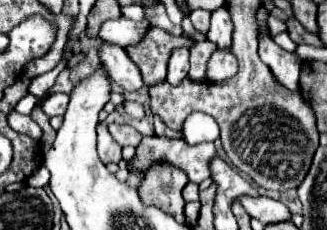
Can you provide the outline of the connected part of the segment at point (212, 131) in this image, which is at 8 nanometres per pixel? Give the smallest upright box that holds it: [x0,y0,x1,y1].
[183,112,219,144]

